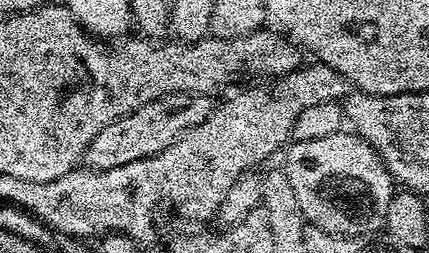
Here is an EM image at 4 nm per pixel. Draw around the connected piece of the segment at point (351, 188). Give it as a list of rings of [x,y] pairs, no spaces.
[[[342,130],[323,138],[293,140],[284,152],[285,173],[308,223],[336,236],[368,237],[387,224],[395,181],[381,155],[362,136]]]

